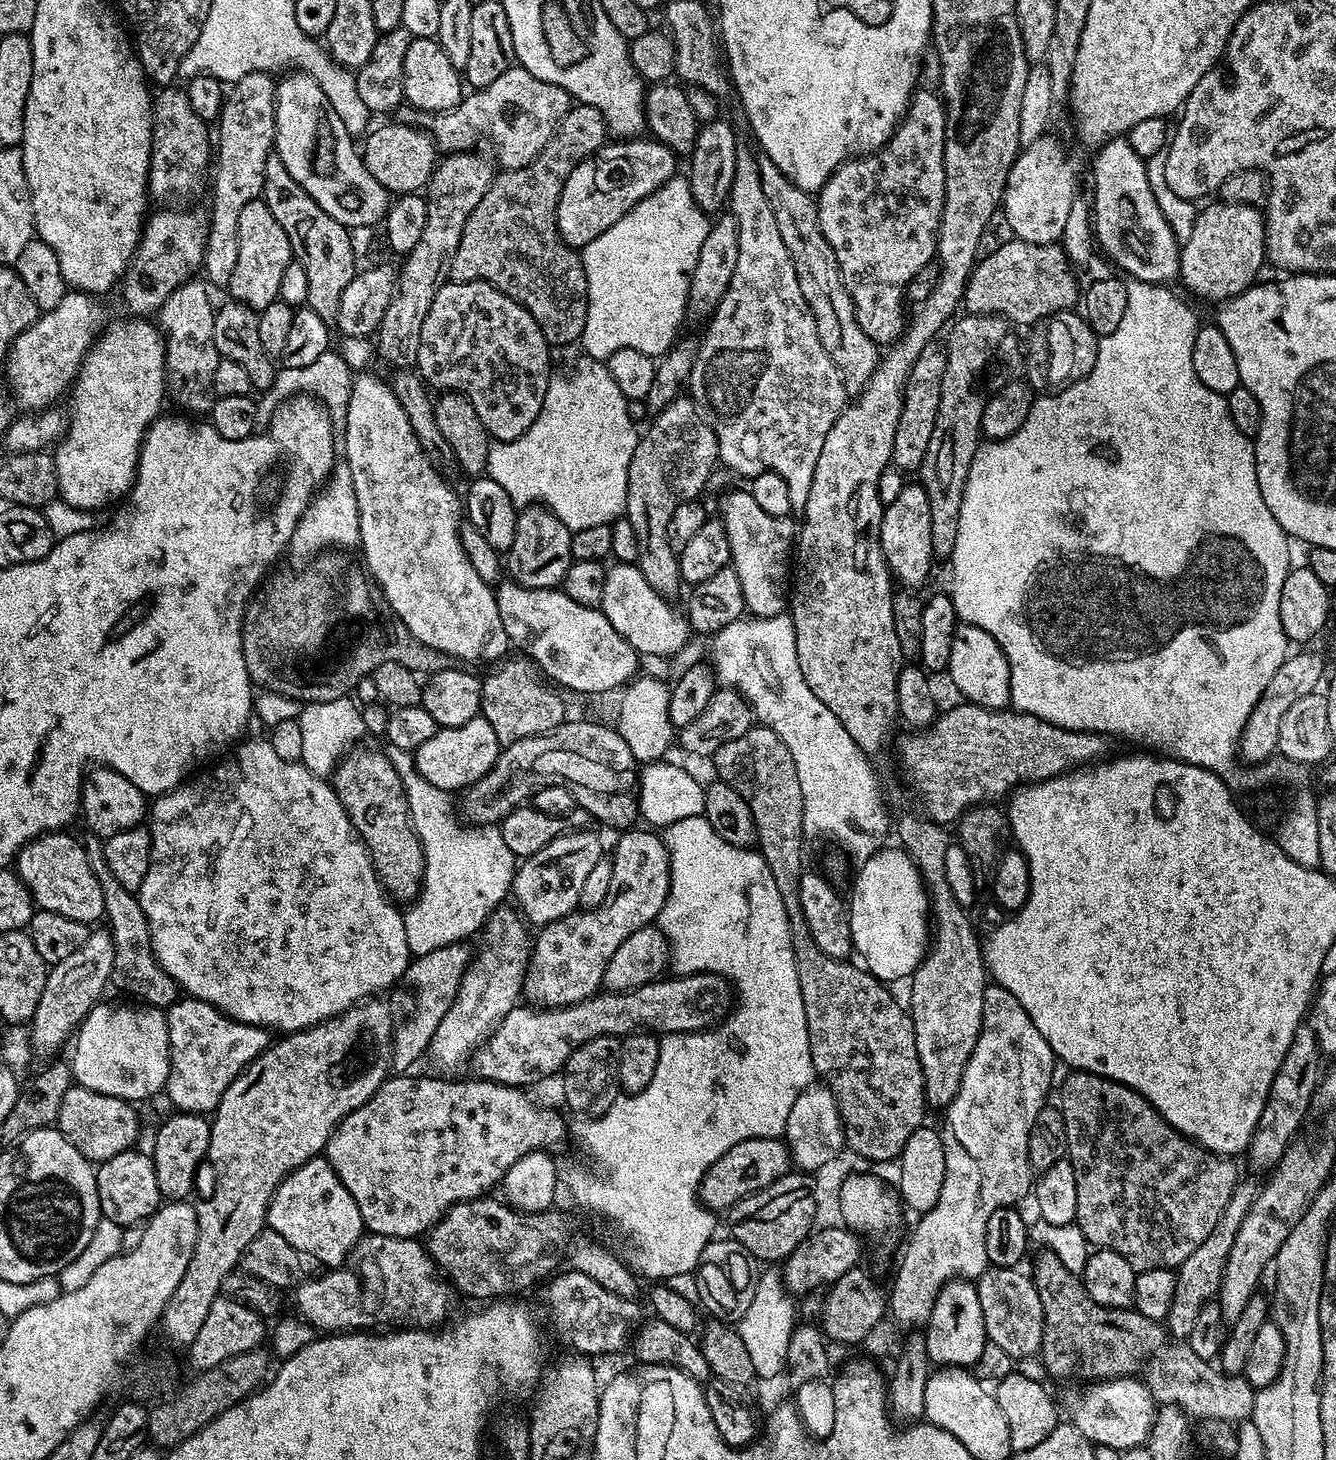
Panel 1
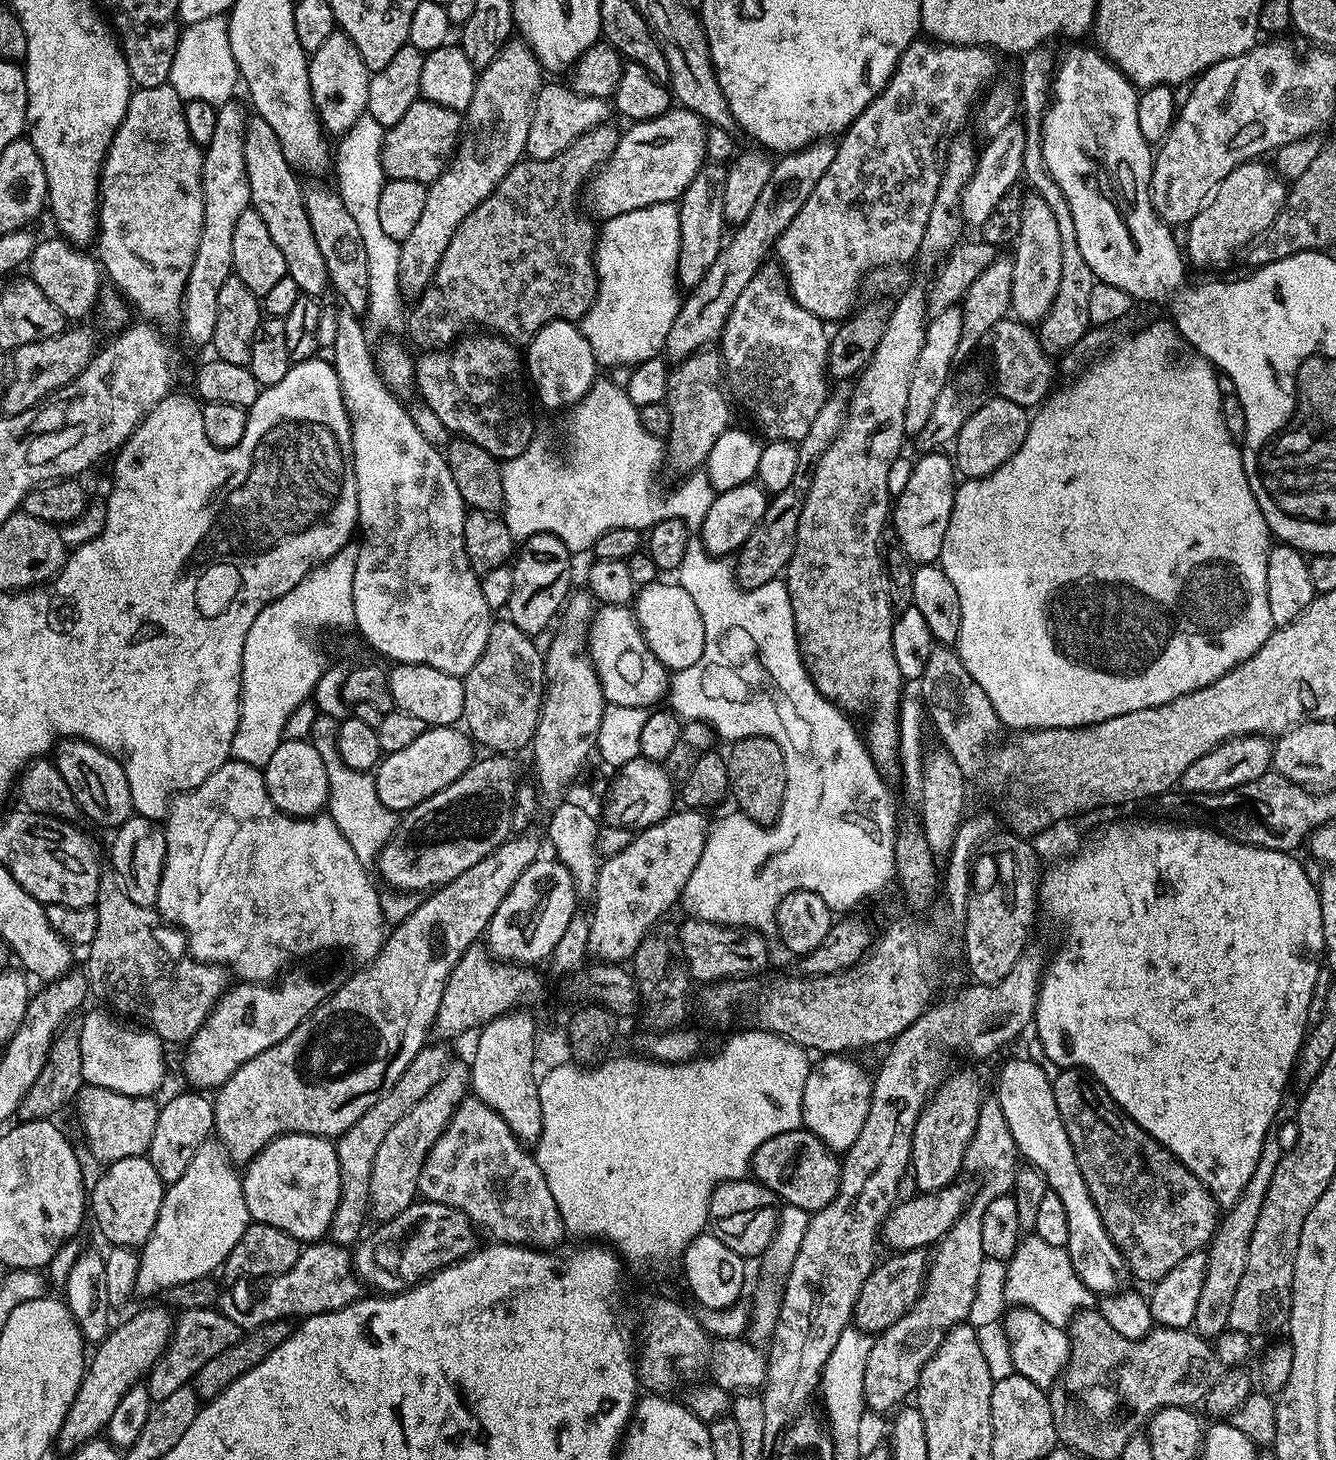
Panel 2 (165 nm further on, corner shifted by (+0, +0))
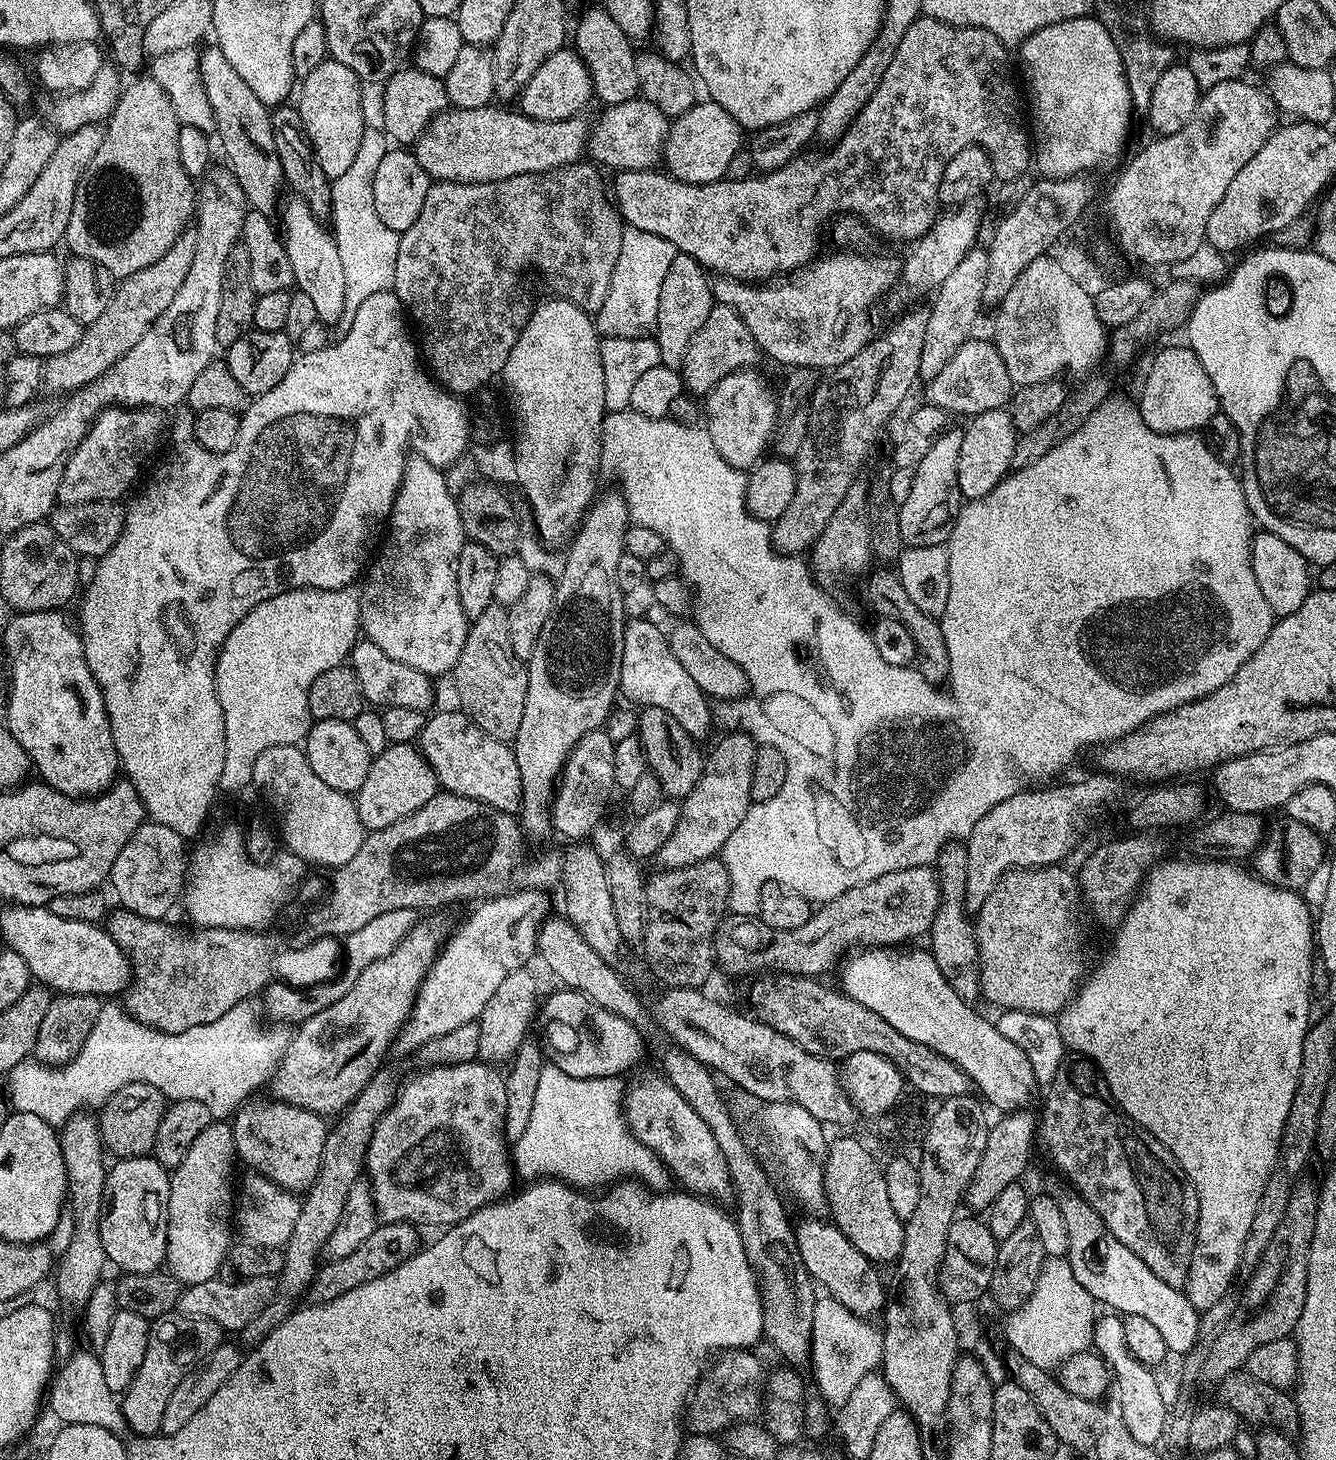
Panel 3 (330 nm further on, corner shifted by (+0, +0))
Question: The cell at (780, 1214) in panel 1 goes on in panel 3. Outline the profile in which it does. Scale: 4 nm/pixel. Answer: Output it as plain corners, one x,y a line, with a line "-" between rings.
653,1070
637,1078
636,1085
631,1085
624,1097
624,1117
633,1137
642,1141
668,1167
669,1173
684,1183
681,1185
687,1191
716,1202
724,1202
733,1195
726,1156
713,1131
665,1075

